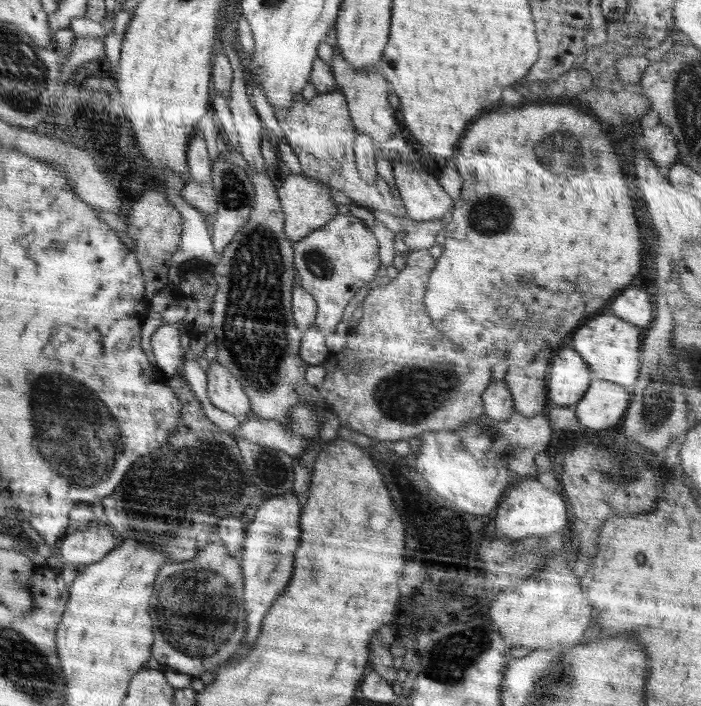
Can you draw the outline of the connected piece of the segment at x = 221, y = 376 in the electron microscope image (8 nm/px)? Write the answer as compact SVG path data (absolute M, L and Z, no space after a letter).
M217 360L208 362L209 365L205 370L208 380L208 400L216 408L229 412L240 420L246 419L247 412L251 410L251 400L248 395L226 367L223 367Z

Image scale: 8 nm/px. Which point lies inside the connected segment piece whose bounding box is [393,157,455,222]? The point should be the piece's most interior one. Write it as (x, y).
(424, 199)

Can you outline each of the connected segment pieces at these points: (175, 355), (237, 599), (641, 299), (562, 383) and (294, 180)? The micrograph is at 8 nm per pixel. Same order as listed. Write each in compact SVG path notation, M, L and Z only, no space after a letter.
M161 325L151 336L151 349L156 366L170 378L183 363L187 352L180 346L180 335L175 325Z
M216 531L210 532L208 545L204 550L198 549L192 560L180 564L164 564L156 577L149 610L155 639L151 647L151 658L162 664L165 670L177 670L192 677L200 677L204 672L226 663L242 644L246 632L246 612L242 598L245 582L240 570L239 557L228 552L225 542Z
M641 288L624 290L620 296L612 300L612 306L608 310L612 310L618 318L636 326L644 326L654 318L652 300L648 292Z
M566 346L552 354L556 358L549 360L547 368L548 400L558 406L575 405L592 382L586 361L572 346Z
M300 175L288 176L277 189L279 203L285 214L284 234L292 244L302 241L306 236L328 224L337 213L337 205L330 196L329 190L322 182Z

